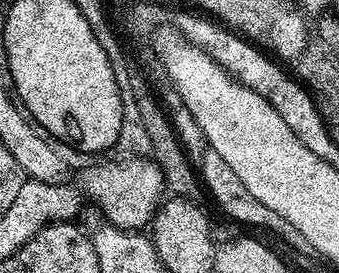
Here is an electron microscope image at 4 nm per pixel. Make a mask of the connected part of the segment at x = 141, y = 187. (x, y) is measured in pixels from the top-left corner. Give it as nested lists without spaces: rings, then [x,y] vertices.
[[[131,156],[117,161],[88,167],[82,174],[82,188],[100,208],[107,223],[116,228],[137,231],[151,223],[151,218],[159,207],[165,187],[164,176],[150,158]]]

